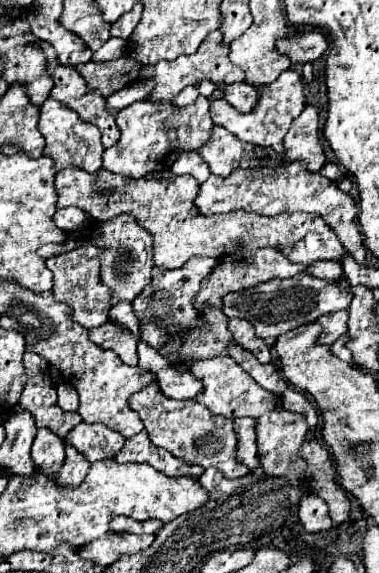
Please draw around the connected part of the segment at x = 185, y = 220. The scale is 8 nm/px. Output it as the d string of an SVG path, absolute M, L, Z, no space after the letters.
M75 165L61 169L55 177L55 187L59 193L57 209L79 207L89 213L95 221L109 221L121 213L131 213L143 229L153 235L153 259L157 267L177 269L183 267L191 257L227 257L245 255L253 249L275 247L285 253L293 263L311 265L315 261L341 261L345 257L345 247L333 229L313 213L289 213L289 215L257 215L247 211L231 211L225 215L205 217L201 215L193 201L199 191L199 183L191 175L173 175L171 171L149 173L145 179L131 179L115 175L107 169L87 173Z

